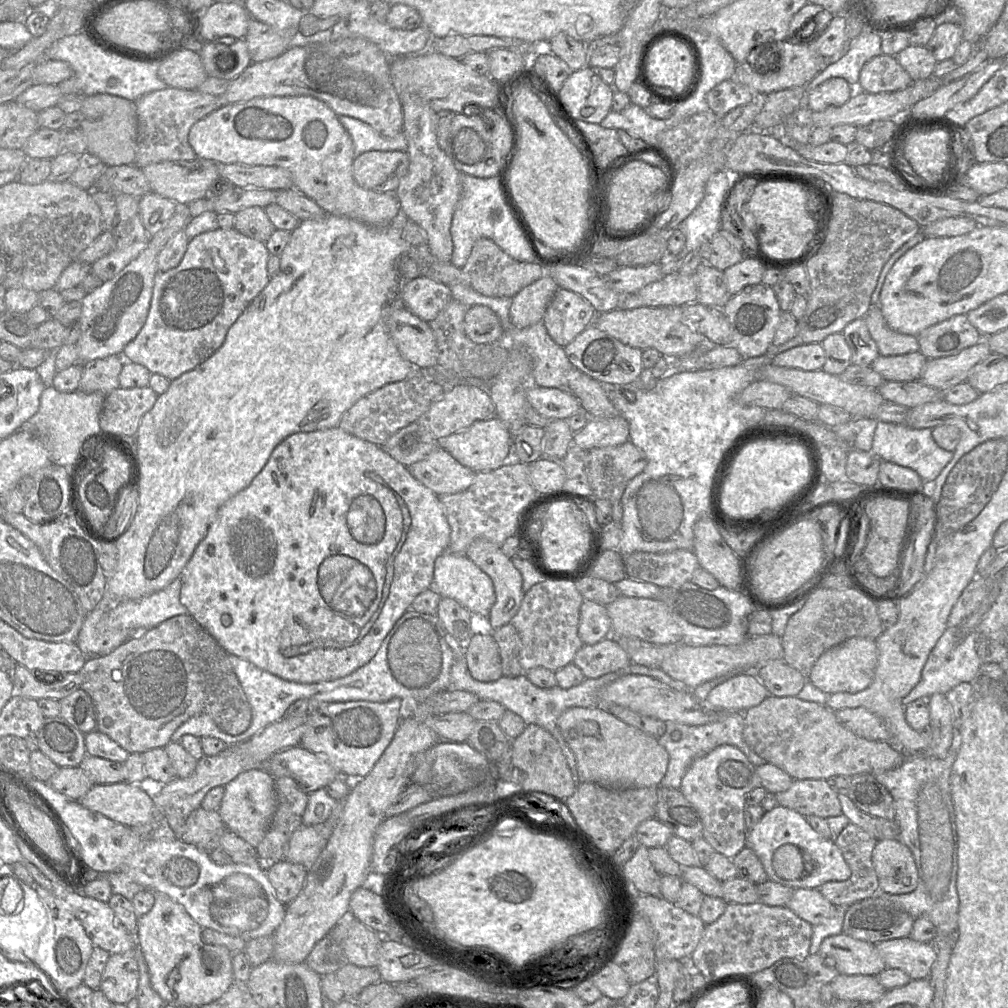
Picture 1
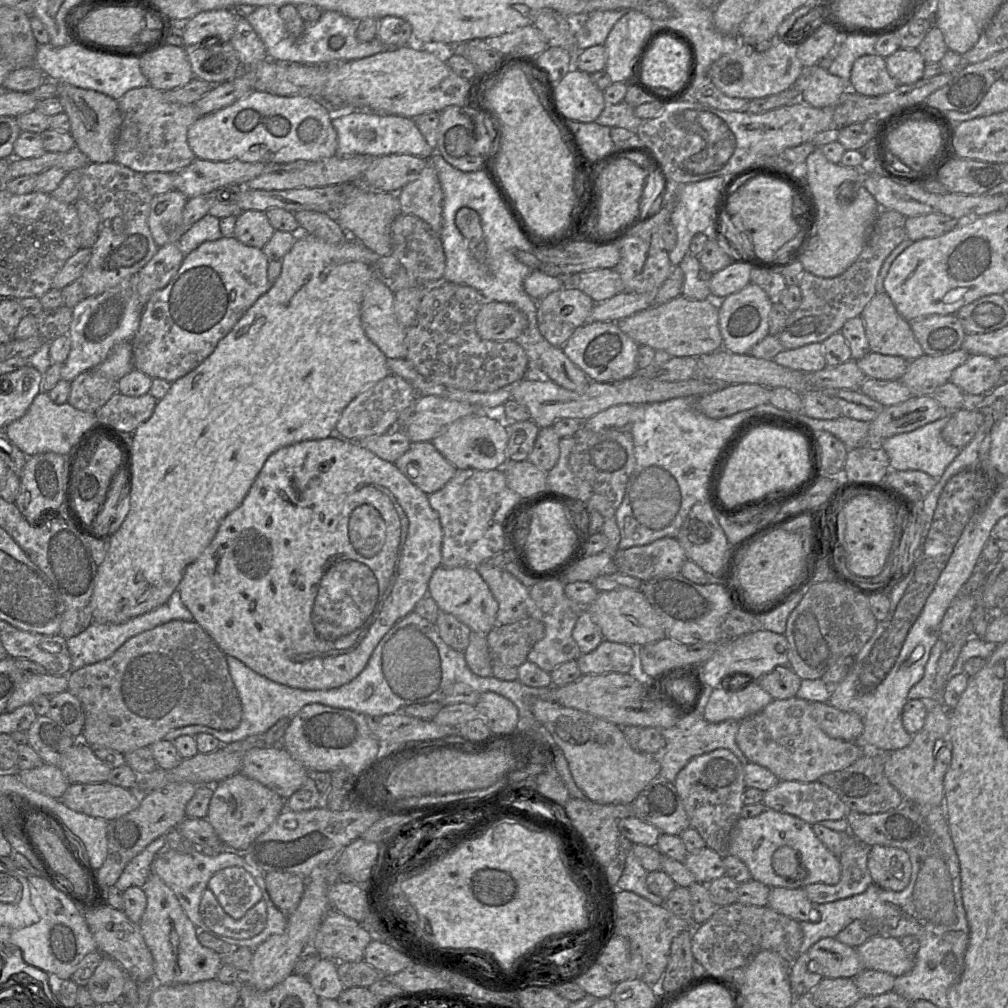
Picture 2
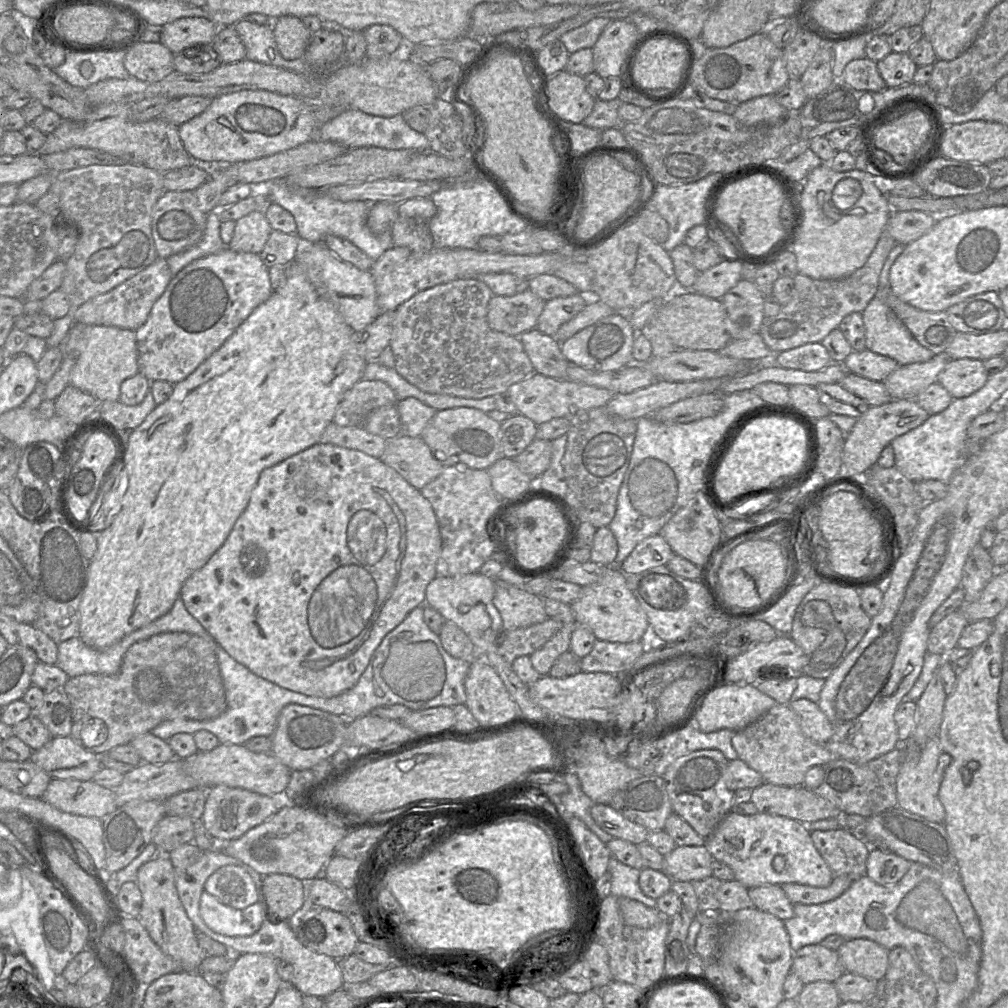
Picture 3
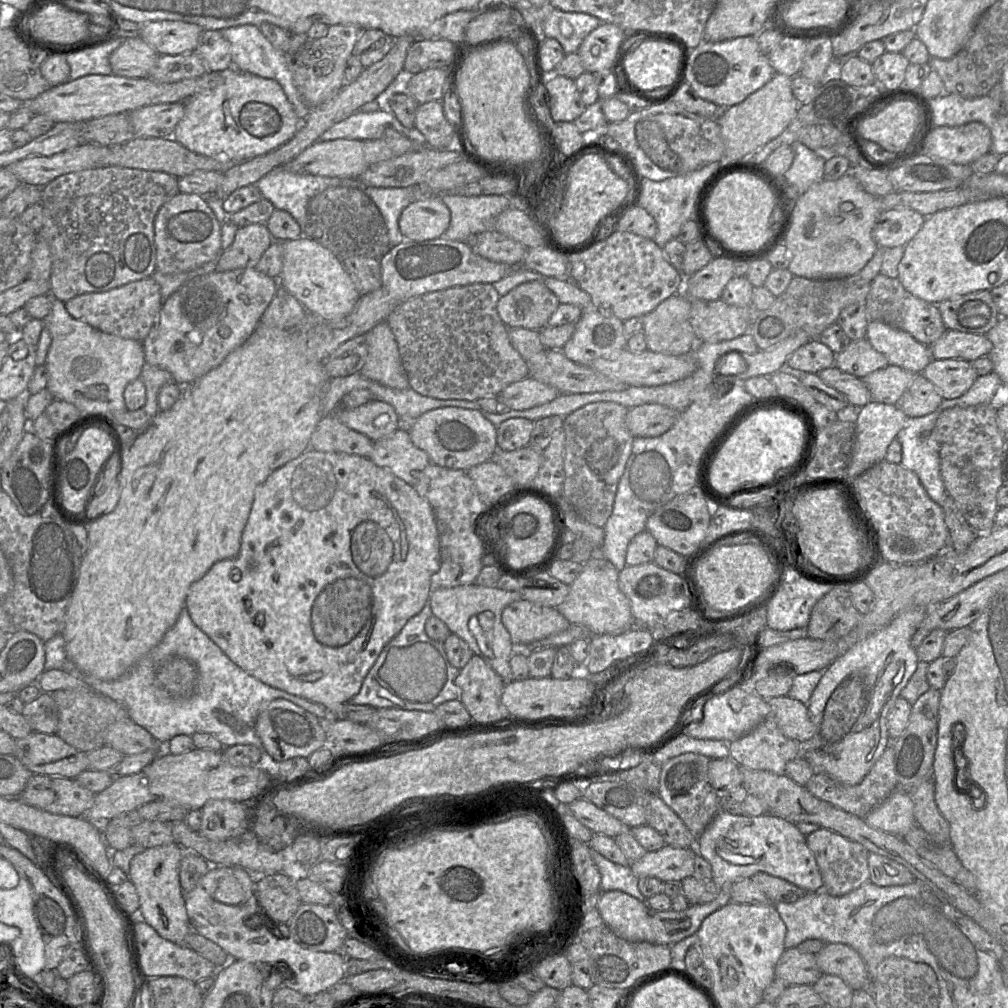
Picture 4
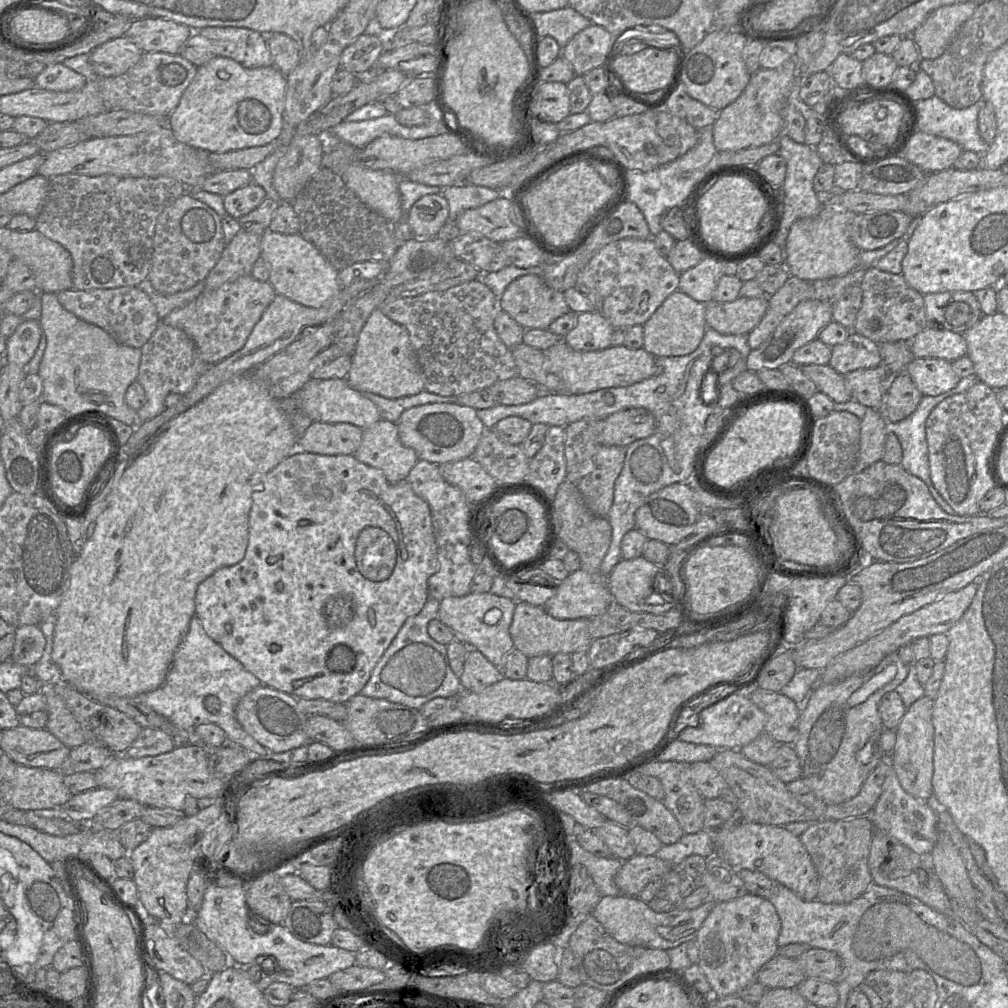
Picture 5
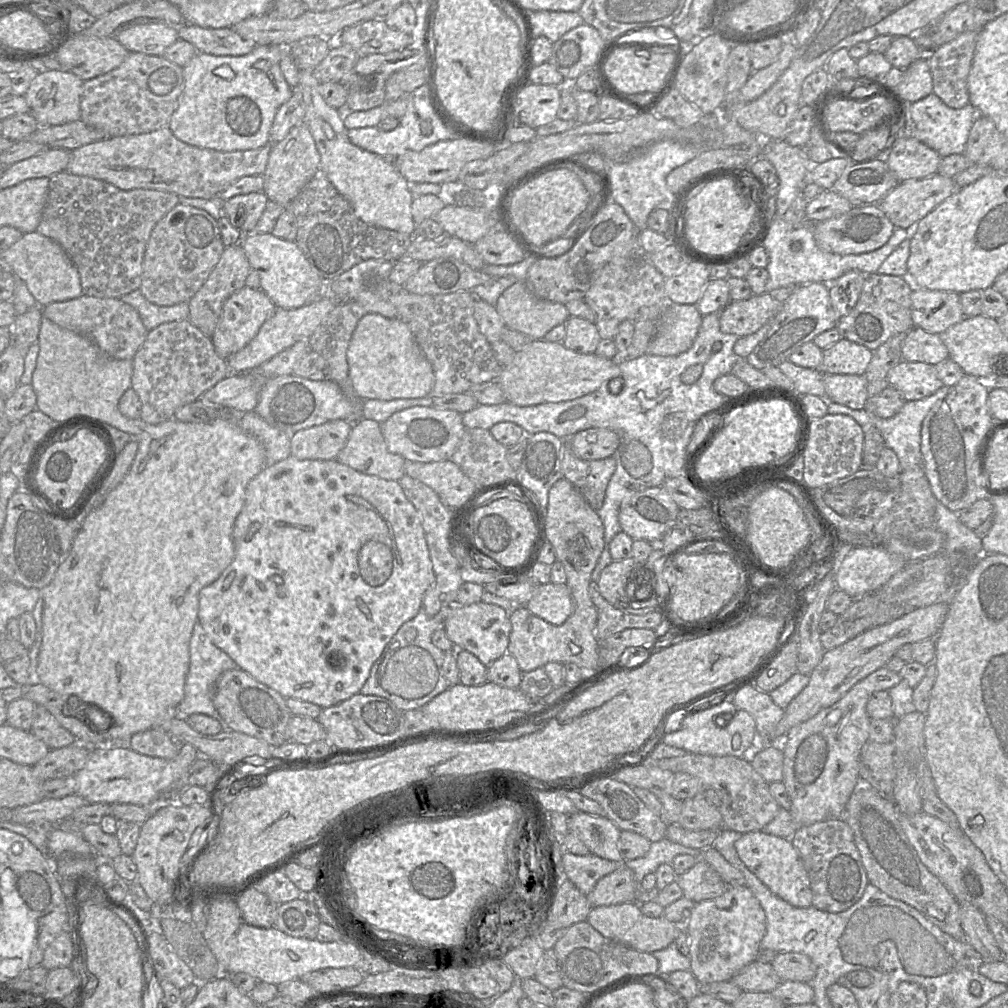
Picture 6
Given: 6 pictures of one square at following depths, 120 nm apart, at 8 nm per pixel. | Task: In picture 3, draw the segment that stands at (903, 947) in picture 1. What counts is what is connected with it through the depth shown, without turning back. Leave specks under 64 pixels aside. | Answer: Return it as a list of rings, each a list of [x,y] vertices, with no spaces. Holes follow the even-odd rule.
[[[869,939],[846,940],[837,953],[846,972],[871,980],[884,979],[889,950],[878,943]]]

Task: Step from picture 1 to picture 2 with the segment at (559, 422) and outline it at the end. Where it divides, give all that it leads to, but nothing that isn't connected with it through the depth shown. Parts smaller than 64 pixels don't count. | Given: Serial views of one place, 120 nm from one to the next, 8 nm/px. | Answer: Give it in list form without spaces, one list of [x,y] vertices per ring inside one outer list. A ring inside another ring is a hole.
[[[552,426],[540,428],[527,460],[539,469],[549,472],[558,462],[560,440],[561,438],[556,434]]]

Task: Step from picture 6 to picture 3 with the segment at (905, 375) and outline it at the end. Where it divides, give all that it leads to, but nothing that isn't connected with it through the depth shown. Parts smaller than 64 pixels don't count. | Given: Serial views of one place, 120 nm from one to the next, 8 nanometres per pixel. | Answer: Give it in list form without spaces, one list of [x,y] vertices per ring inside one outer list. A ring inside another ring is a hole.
[[[950,359],[937,377],[949,394],[955,398],[969,396],[984,386],[989,377],[983,361],[978,359]]]

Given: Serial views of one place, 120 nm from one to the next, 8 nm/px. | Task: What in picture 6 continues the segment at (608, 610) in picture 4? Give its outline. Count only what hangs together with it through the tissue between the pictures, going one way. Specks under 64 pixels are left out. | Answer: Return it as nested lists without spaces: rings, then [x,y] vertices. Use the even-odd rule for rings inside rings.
[[[566,583],[535,584],[525,607],[546,622],[562,625],[573,612],[573,600]]]

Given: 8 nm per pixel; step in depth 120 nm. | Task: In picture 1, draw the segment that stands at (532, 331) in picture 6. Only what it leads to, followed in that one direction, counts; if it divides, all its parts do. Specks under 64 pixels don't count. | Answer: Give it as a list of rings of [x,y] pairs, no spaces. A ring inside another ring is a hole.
[[[473,305],[464,317],[464,331],[476,344],[493,344],[499,342],[504,334],[498,315],[489,307]]]

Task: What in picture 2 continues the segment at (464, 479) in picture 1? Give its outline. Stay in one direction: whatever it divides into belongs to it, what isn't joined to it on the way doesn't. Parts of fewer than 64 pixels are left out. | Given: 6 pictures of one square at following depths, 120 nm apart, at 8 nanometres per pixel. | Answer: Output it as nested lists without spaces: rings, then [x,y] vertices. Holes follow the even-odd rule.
[[[431,441],[411,442],[409,449],[394,464],[428,496],[441,489],[457,472]]]

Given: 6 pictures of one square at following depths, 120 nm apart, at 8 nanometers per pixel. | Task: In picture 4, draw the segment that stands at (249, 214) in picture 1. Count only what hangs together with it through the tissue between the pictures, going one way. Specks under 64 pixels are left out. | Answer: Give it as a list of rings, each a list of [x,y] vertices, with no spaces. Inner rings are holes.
[[[266,224],[239,227],[232,245],[222,250],[215,271],[255,268],[265,250],[274,241]]]

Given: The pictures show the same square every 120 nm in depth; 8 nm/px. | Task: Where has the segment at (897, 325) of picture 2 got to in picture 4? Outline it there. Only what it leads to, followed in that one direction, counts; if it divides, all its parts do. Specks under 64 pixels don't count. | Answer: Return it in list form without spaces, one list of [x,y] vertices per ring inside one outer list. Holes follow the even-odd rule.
[[[870,321],[866,328],[866,339],[873,348],[882,353],[890,365],[899,366],[912,373],[921,373],[933,360],[928,346],[916,341],[909,333],[879,321]]]

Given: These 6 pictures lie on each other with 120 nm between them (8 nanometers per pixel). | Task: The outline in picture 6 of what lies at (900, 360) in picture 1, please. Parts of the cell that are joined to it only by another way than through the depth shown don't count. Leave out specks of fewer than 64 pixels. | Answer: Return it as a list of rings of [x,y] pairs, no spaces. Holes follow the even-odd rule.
[[[841,338],[823,350],[823,359],[817,369],[823,374],[863,375],[872,359],[872,350]]]

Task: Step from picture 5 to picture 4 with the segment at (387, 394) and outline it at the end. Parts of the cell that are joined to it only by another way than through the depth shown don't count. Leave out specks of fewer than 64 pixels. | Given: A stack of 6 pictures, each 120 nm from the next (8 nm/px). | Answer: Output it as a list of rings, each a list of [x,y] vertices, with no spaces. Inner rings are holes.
[[[382,321],[365,335],[368,354],[359,373],[390,388],[399,390],[409,388],[395,336],[389,325]]]

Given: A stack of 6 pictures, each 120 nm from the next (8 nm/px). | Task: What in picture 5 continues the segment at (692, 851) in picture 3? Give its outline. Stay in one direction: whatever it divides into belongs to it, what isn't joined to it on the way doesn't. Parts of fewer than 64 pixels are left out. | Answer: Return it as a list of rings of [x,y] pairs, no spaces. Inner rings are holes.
[[[636,854],[623,861],[614,881],[623,895],[638,896],[653,878],[662,877],[673,868],[677,868],[677,866],[673,866],[655,855]]]

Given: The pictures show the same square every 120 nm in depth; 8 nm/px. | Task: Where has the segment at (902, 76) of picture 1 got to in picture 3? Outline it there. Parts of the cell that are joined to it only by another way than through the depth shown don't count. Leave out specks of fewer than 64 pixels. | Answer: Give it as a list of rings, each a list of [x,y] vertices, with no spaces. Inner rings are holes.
[[[867,57],[850,61],[844,68],[842,80],[857,90],[876,92],[887,87],[878,71],[877,62]]]

